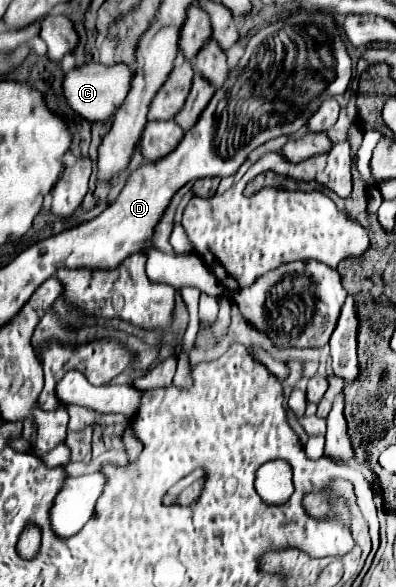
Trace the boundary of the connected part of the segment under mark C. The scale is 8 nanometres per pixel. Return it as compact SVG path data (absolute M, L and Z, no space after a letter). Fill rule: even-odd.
M91 63L91 65L83 65L77 67L69 73L65 73L63 77L63 97L67 101L67 105L85 121L105 121L109 117L113 117L113 113L117 111L117 107L123 103L123 99L127 97L129 85L131 85L131 69L123 63L119 65L111 65L111 67L103 67L99 63Z

